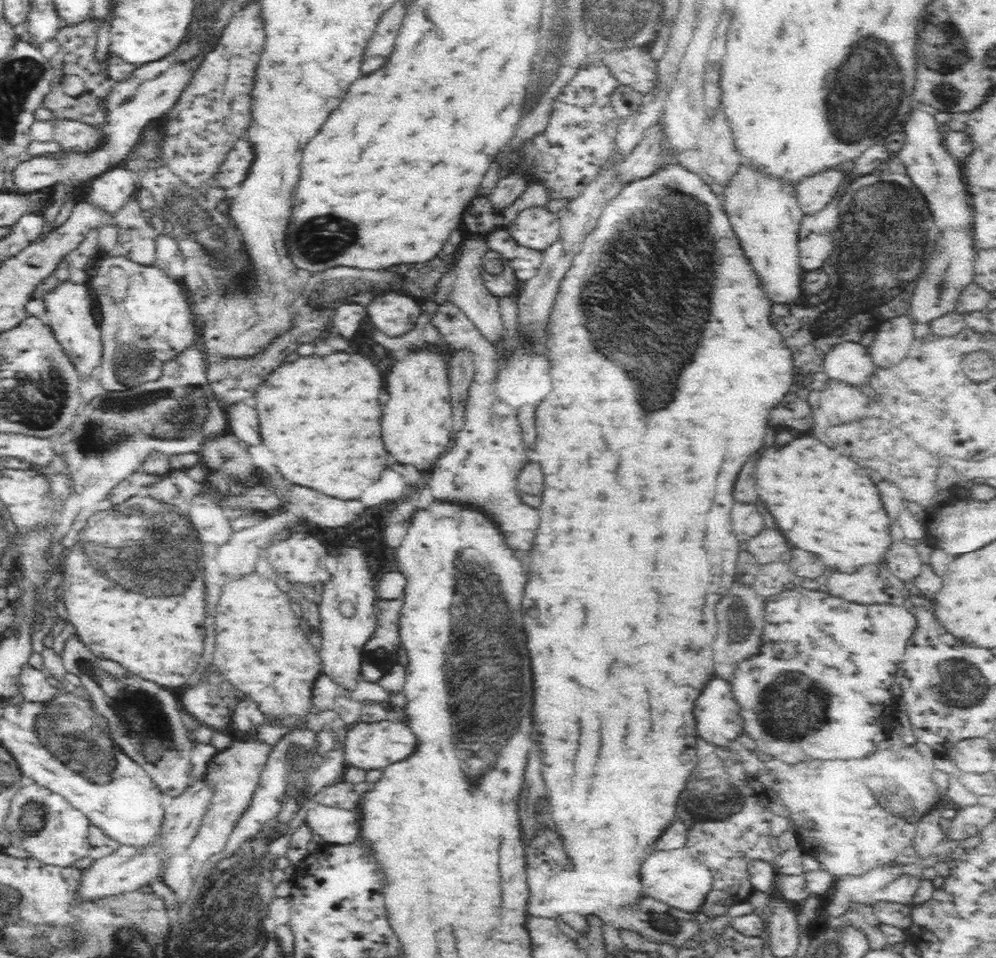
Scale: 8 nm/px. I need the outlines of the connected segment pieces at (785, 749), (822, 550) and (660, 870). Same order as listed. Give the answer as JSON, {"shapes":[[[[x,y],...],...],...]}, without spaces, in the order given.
{"shapes":[[[[794,582],[786,590],[764,602],[759,649],[736,665],[732,680],[729,681],[736,704],[739,704],[740,717],[745,722],[743,724],[744,732],[756,741],[762,757],[776,759],[787,765],[817,764],[822,766],[840,759],[860,760],[868,758],[883,748],[903,743],[903,719],[900,710],[896,710],[896,708],[900,708],[900,703],[896,702],[894,696],[890,694],[890,684],[894,684],[894,680],[897,678],[898,664],[903,660],[906,646],[916,628],[915,616],[905,608],[881,606],[880,604],[876,604],[876,606],[860,605],[832,594],[810,590],[810,588],[814,588],[814,586],[808,586],[808,583]]],[[[802,438],[802,446],[772,446],[760,450],[760,456],[750,456],[748,462],[756,466],[756,486],[760,500],[766,504],[768,512],[776,518],[780,530],[788,542],[796,548],[818,554],[826,564],[834,564],[844,572],[854,572],[860,566],[876,564],[884,560],[900,526],[890,526],[890,520],[882,508],[878,488],[864,474],[864,470],[850,458],[838,454],[826,444],[814,438]]],[[[684,848],[652,852],[644,860],[640,868],[640,876],[646,896],[666,902],[668,906],[672,906],[670,909],[678,909],[698,916],[701,906],[712,890],[714,881],[712,871],[698,860],[694,860]]]]}

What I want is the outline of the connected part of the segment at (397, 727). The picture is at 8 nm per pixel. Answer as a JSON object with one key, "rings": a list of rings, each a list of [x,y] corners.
{"rings":[[[356,722],[349,727],[349,731],[344,738],[344,752],[346,763],[349,767],[356,767],[365,770],[371,777],[378,778],[378,770],[400,762],[412,754],[412,744],[416,744],[416,738],[412,736],[410,728],[404,724],[396,722]]]}

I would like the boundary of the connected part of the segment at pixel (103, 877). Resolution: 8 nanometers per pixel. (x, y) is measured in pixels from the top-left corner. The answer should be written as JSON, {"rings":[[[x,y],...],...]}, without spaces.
{"rings":[[[196,775],[182,793],[174,797],[172,804],[164,807],[156,836],[149,844],[142,847],[122,845],[106,858],[86,862],[87,873],[81,882],[81,894],[85,898],[96,897],[99,899],[107,894],[117,895],[121,892],[130,892],[130,890],[144,887],[144,884],[163,880],[165,870],[170,863],[177,857],[187,855],[187,846],[198,830],[198,824],[202,820],[211,790],[211,787],[208,788],[205,785],[204,777]]]}

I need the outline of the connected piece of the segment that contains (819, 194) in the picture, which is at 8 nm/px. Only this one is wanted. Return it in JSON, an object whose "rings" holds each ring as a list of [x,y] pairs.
{"rings":[[[836,169],[816,173],[804,178],[797,187],[797,197],[805,216],[816,216],[837,196],[838,190],[846,180],[844,170]]]}

